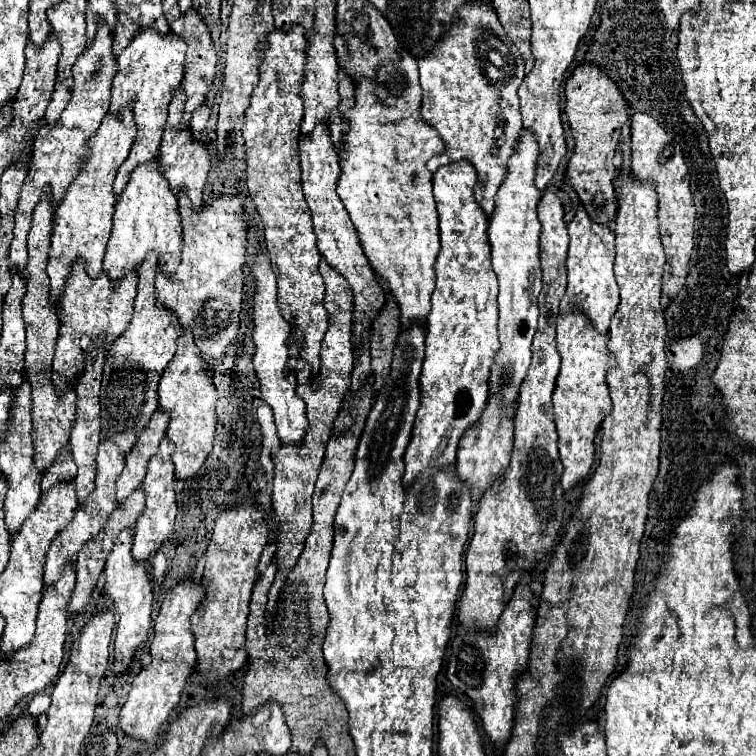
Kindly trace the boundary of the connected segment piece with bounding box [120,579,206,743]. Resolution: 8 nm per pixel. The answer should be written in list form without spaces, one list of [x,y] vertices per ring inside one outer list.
[[[184,579],[176,583],[164,597],[160,613],[154,625],[154,639],[150,643],[150,665],[142,669],[128,693],[128,701],[120,711],[120,729],[134,739],[156,743],[160,729],[166,725],[170,713],[180,701],[180,693],[186,685],[186,677],[194,671],[196,651],[194,651],[194,633],[190,627],[190,617],[200,607],[206,595],[206,585],[202,581]]]

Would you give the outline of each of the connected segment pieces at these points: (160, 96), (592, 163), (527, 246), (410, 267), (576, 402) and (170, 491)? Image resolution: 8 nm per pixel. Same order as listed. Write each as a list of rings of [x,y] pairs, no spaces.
[[[140,29],[130,39],[128,47],[122,49],[118,55],[118,71],[114,77],[111,89],[111,103],[109,111],[119,115],[119,109],[126,105],[130,99],[134,99],[134,121],[138,129],[138,137],[130,149],[128,159],[118,169],[116,181],[114,181],[114,195],[118,197],[128,183],[130,173],[144,161],[150,161],[158,153],[160,137],[164,133],[164,121],[168,117],[168,103],[172,99],[174,89],[182,83],[184,75],[184,55],[186,55],[186,43],[180,35],[168,33],[162,35],[156,29]]]
[[[580,63],[572,75],[566,81],[564,87],[566,93],[566,115],[568,115],[568,123],[570,129],[574,133],[574,153],[568,161],[568,169],[566,169],[566,177],[572,185],[572,189],[578,193],[584,209],[588,211],[588,215],[592,217],[592,221],[596,223],[604,223],[610,229],[614,229],[614,217],[616,217],[616,195],[614,195],[614,175],[616,175],[616,167],[612,163],[614,155],[616,155],[616,145],[618,145],[618,137],[620,137],[620,127],[630,119],[630,105],[626,103],[624,95],[620,93],[618,85],[606,75],[606,71],[594,63]]]
[[[522,127],[514,155],[508,159],[508,171],[506,177],[496,193],[496,211],[492,215],[488,235],[492,245],[492,267],[498,275],[500,283],[500,351],[496,355],[496,361],[492,365],[490,375],[490,393],[500,393],[504,403],[514,403],[518,399],[520,383],[528,371],[530,359],[532,359],[532,337],[536,333],[536,321],[538,321],[538,305],[536,297],[540,293],[542,277],[540,277],[540,221],[536,215],[536,205],[542,199],[542,191],[538,191],[534,179],[536,179],[536,161],[540,155],[540,147],[536,141],[536,135]]]
[[[398,49],[400,61],[388,61],[376,71],[376,79],[360,77],[356,81],[354,97],[356,105],[344,111],[344,119],[348,121],[348,131],[342,135],[340,147],[340,177],[338,177],[338,195],[346,205],[352,223],[356,225],[358,237],[362,241],[364,253],[372,265],[372,269],[382,275],[394,299],[400,305],[402,325],[408,327],[410,319],[424,323],[428,309],[430,309],[430,295],[434,291],[434,259],[440,251],[438,241],[438,213],[432,195],[432,173],[428,171],[426,163],[434,155],[444,153],[444,141],[440,139],[438,131],[432,129],[420,117],[422,105],[422,87],[418,81],[418,67],[416,59]]]
[[[580,309],[558,315],[556,323],[558,323],[556,345],[562,357],[562,365],[560,365],[560,373],[552,397],[554,397],[560,461],[564,465],[562,487],[568,491],[580,479],[584,479],[592,467],[596,429],[600,427],[604,417],[612,411],[606,373],[610,367],[616,365],[616,361],[612,353],[608,353],[606,349],[608,333],[600,333]]]
[[[164,437],[160,441],[158,453],[148,461],[148,471],[144,477],[144,491],[146,491],[146,507],[144,513],[140,515],[140,519],[136,521],[134,527],[134,545],[132,545],[132,555],[140,561],[150,559],[158,547],[164,543],[166,537],[172,535],[174,531],[174,517],[176,517],[176,501],[174,501],[174,465],[170,461],[172,455],[172,441],[168,437]]]

